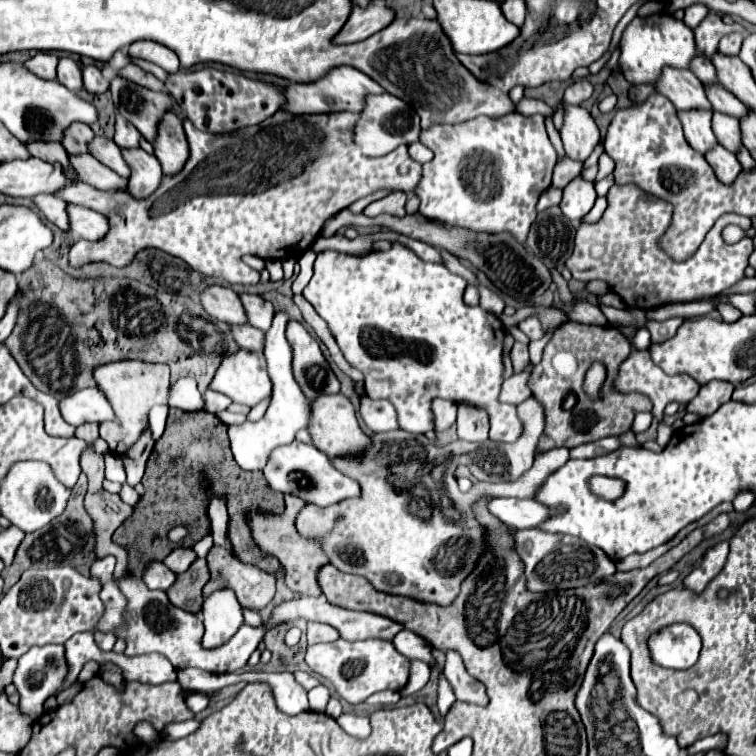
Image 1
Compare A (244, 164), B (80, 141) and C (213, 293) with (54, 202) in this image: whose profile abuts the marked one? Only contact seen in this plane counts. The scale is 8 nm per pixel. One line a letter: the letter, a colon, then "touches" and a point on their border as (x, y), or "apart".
A: touches (61, 198)
B: apart
C: apart

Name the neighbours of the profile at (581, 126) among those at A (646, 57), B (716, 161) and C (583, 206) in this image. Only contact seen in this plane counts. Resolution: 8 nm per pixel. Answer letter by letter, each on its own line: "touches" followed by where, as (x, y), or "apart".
A: apart
B: apart
C: apart

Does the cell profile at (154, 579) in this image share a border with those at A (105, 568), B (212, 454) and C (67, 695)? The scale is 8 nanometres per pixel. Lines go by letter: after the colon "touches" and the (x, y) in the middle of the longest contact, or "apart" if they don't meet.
A: apart
B: touches (148, 565)
C: apart

